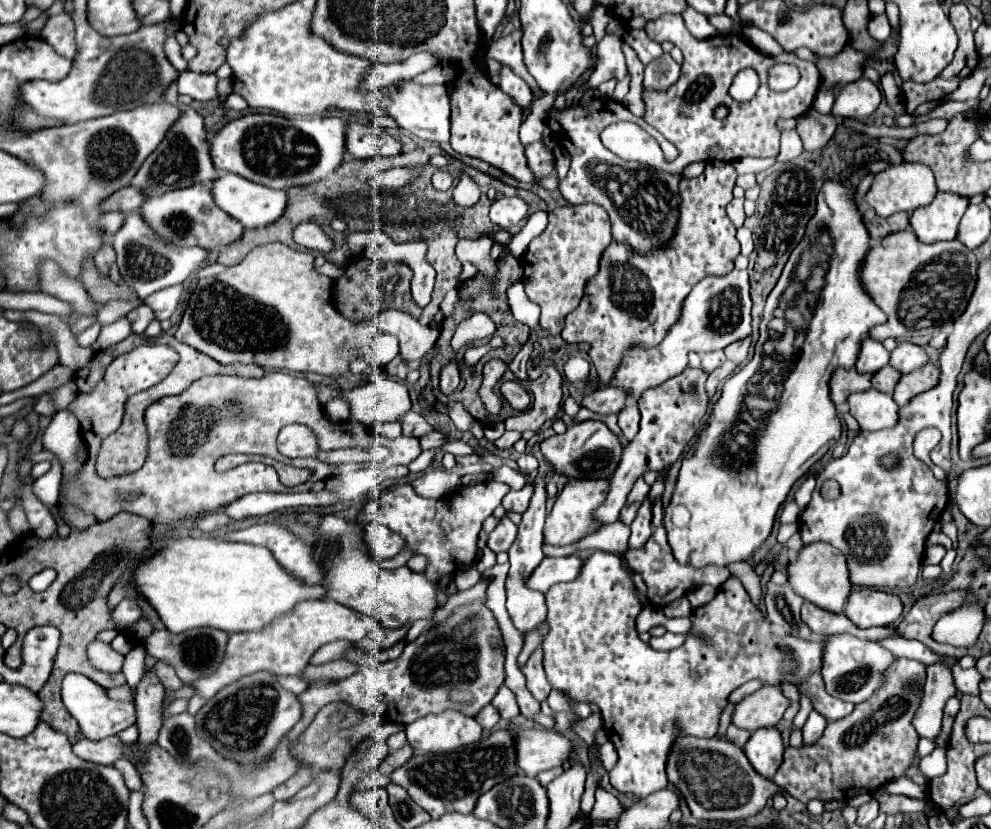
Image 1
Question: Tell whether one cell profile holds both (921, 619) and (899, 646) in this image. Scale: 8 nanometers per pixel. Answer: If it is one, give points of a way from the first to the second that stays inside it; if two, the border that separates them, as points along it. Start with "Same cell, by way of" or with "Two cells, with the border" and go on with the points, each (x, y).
Two cells, with the border (898, 636), (908, 640), (919, 640), (932, 652), (942, 657)

